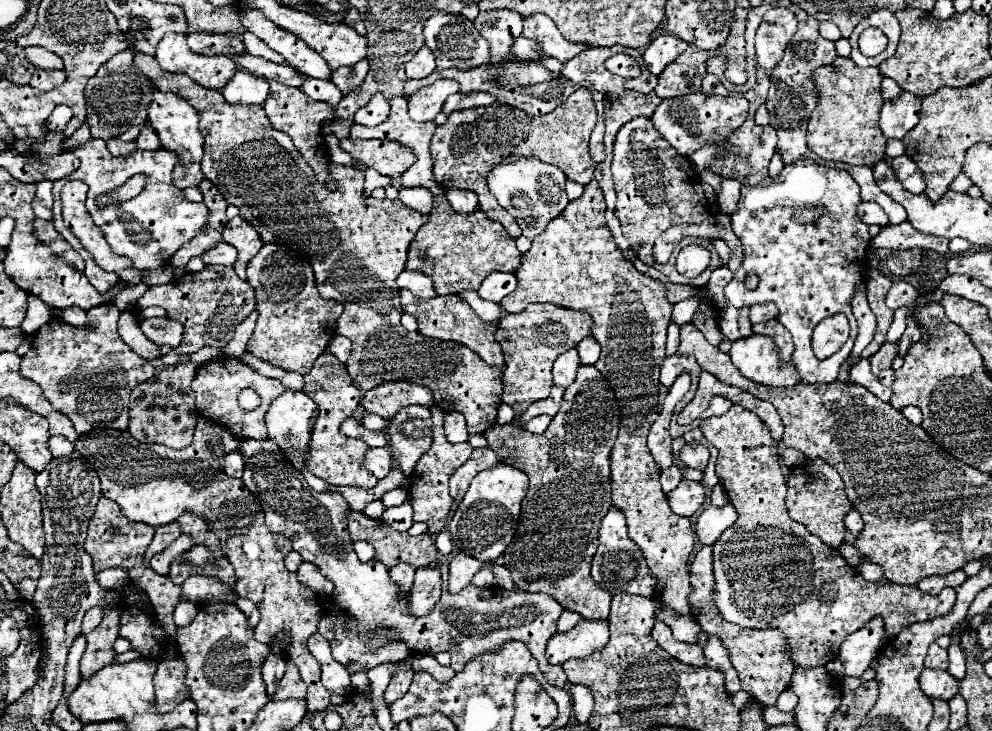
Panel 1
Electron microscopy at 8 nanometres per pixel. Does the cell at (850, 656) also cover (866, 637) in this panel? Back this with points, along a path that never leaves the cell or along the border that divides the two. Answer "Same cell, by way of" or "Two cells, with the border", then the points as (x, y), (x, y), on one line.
Same cell, by way of (855, 645)

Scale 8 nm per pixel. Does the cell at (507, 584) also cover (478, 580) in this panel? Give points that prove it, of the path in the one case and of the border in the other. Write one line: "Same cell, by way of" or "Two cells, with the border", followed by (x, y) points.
Two cells, with the border (490, 564), (492, 577), (494, 579), (494, 586)

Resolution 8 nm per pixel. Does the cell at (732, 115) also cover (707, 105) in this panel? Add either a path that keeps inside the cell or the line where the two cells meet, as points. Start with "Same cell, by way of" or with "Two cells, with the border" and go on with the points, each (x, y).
Same cell, by way of (725, 108)

